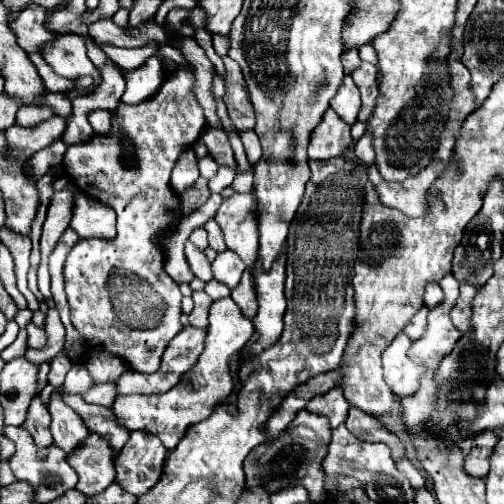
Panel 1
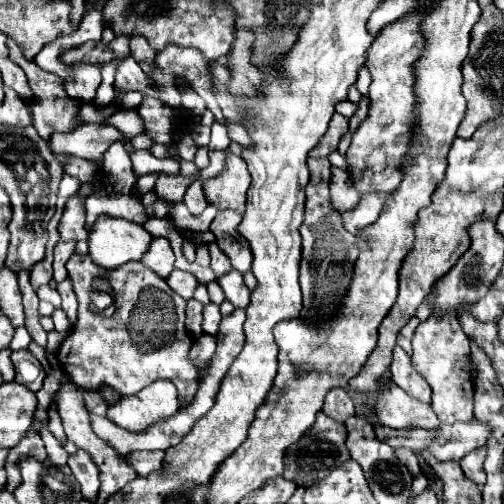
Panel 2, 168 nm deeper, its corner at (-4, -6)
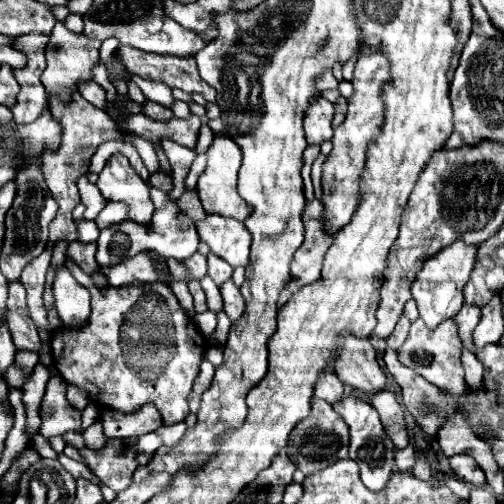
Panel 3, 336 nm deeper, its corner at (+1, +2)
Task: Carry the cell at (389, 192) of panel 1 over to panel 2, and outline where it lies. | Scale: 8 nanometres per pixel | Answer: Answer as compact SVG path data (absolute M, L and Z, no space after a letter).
M365 194L359 206L355 206L349 212L343 212L345 228L355 234L359 228L373 224L373 220L377 220L377 216L383 212L385 200L389 200L389 194Z

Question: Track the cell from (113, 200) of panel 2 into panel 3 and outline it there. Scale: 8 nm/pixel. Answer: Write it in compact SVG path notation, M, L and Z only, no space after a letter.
M108 202L106 208L98 214L96 224L98 228L106 228L108 224L120 224L128 218L128 208L122 202Z

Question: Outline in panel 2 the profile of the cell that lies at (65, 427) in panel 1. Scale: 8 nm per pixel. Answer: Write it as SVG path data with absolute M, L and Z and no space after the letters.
M77 450L75 454L69 454L67 466L71 468L73 476L77 478L83 498L95 502L97 492L99 492L99 470L97 470L95 462L91 460L91 454L87 450Z

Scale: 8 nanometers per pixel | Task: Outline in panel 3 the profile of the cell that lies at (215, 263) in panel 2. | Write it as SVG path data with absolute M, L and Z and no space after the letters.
M208 254L208 276L216 282L216 286L224 284L232 276L232 268L214 254Z

